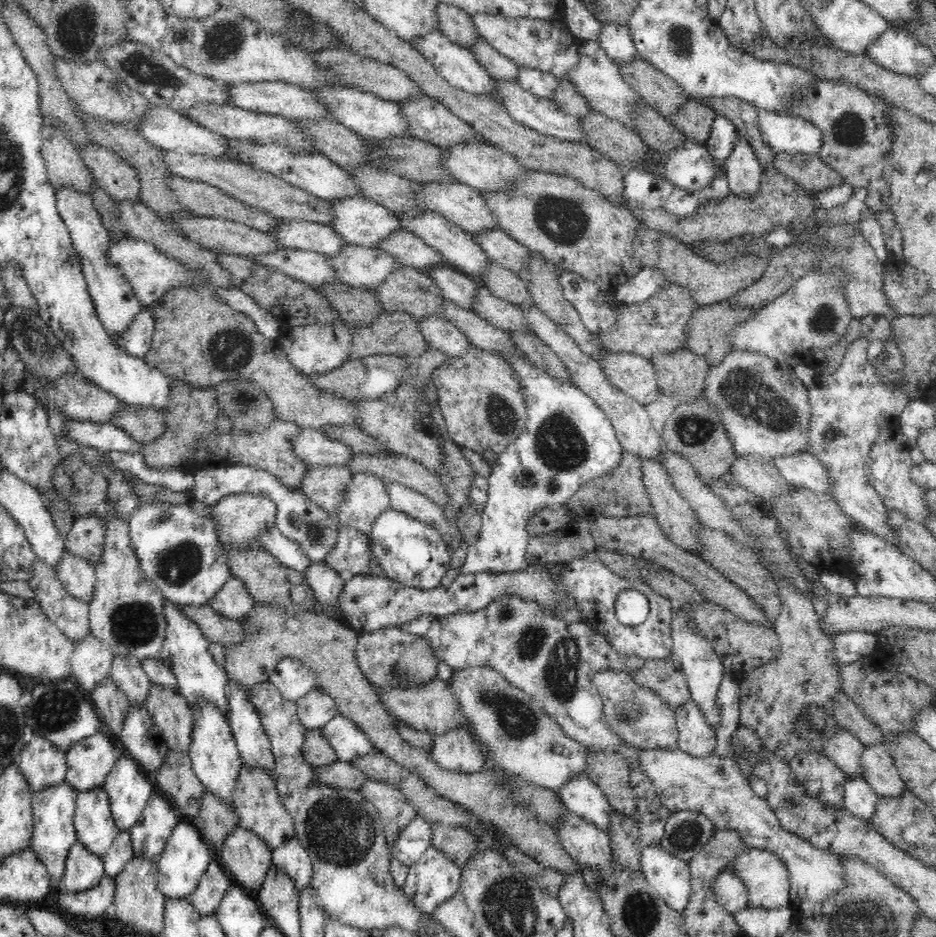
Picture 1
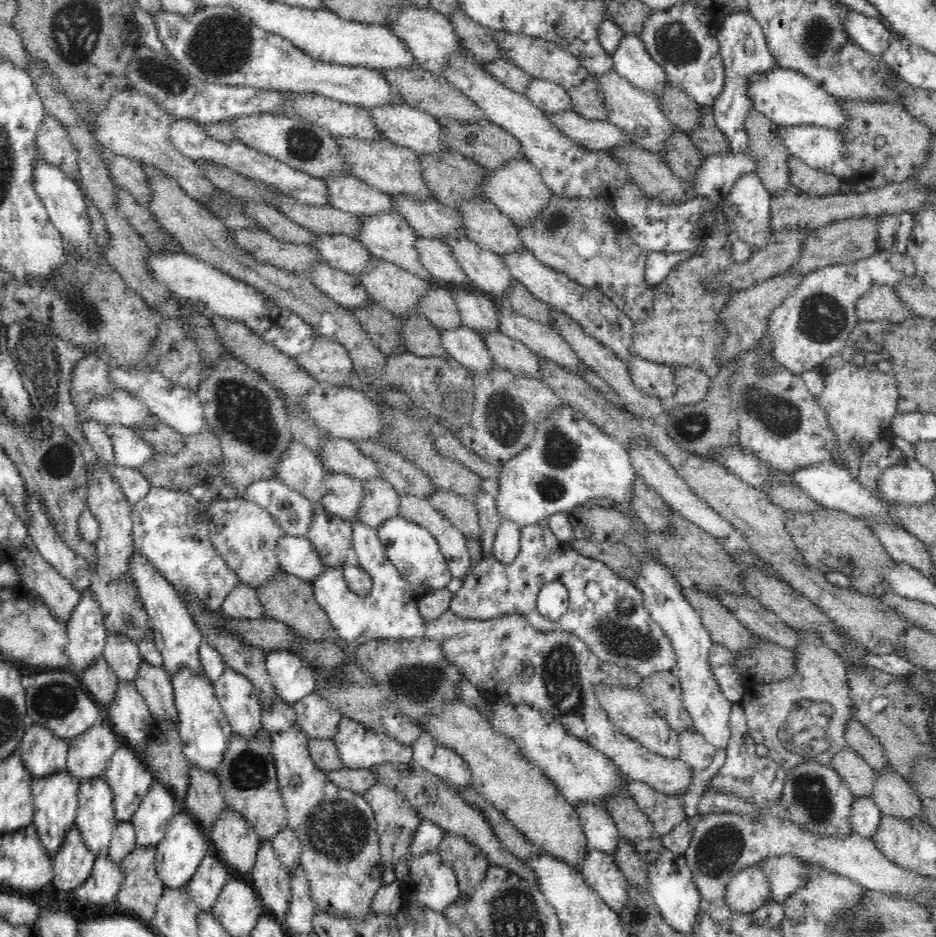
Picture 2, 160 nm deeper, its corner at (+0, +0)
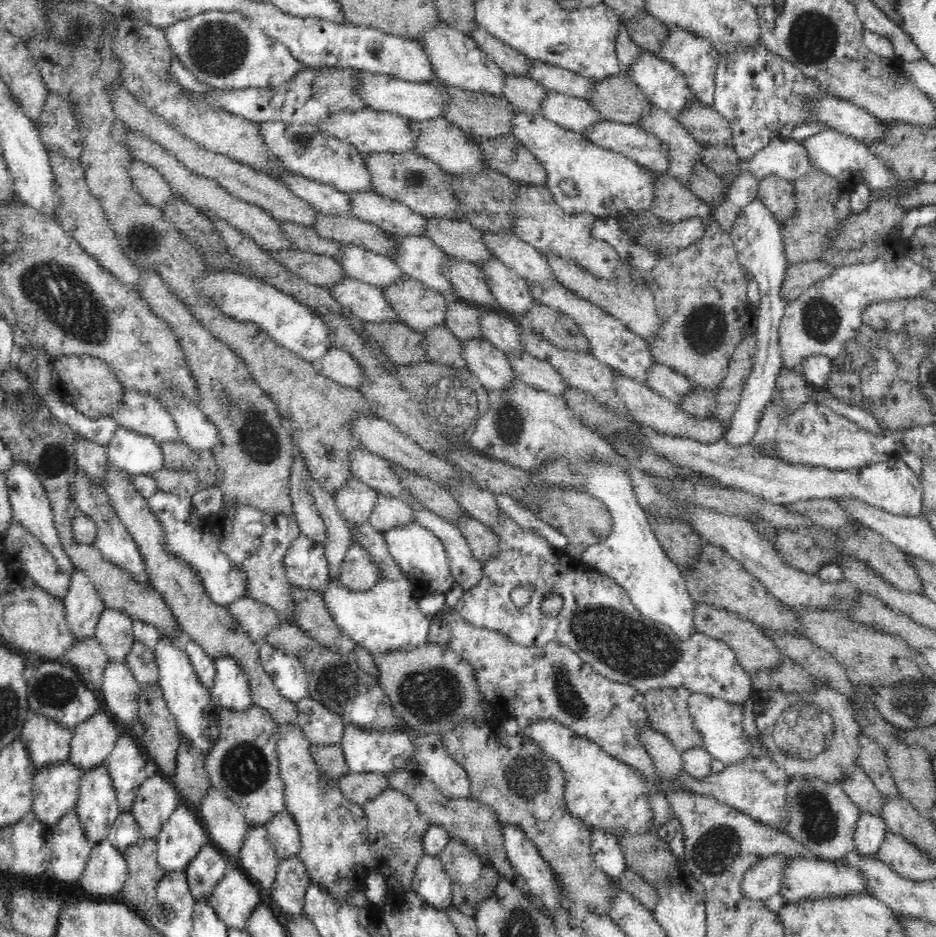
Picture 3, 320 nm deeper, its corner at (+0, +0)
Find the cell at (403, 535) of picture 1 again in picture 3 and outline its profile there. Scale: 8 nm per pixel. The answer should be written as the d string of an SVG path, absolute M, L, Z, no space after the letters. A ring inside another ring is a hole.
M414 522L408 526L396 527L383 533L393 559L409 578L417 594L445 594L452 588L455 578L442 541L424 526Z

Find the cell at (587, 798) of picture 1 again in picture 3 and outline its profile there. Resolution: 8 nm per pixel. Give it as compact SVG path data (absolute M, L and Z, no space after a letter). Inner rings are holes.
M590 827L591 851L597 866L611 880L618 878L626 872L627 864L619 837L608 830L596 830Z

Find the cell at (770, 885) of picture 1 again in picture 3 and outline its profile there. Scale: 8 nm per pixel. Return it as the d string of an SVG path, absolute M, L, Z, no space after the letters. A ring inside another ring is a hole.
M792 858L784 866L782 872L783 888L781 896L788 903L795 903L806 899L832 899L833 897L846 897L848 895L860 895L867 893L866 876L862 875L852 865L838 865L812 858Z

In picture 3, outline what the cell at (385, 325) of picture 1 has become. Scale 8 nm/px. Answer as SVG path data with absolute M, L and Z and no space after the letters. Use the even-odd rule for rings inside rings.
M436 326L426 330L428 358L434 363L452 367L467 368L466 359L462 359L461 340L446 326Z

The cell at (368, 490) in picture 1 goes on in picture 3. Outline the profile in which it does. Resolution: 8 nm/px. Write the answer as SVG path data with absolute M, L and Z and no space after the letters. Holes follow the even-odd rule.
M380 495L368 521L377 531L385 533L414 523L414 510L399 498Z

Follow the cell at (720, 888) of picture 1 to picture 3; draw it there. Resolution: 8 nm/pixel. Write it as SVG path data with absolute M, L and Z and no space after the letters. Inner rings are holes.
M782 853L769 854L751 866L742 878L742 891L748 899L764 901L782 891L782 872L792 859Z

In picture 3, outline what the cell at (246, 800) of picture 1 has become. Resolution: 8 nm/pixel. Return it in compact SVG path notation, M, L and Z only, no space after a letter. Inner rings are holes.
M250 705L245 711L218 707L218 713L218 742L205 756L207 775L216 789L238 805L249 826L265 825L278 811L286 809L285 784L277 754L278 725L258 705Z

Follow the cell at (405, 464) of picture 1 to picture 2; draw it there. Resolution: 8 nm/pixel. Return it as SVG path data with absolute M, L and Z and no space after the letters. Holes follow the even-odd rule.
M439 487L427 500L452 523L452 526L461 530L467 540L472 542L481 540L482 529L480 528L478 509L473 502L468 502L465 498L453 492L446 492Z

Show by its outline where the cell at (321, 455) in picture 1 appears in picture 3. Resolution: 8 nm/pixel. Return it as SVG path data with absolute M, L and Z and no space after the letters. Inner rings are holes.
M363 447L356 448L350 454L350 471L359 481L376 489L380 495L399 498L413 510L422 510L423 504L402 485L398 469L392 461L380 458Z

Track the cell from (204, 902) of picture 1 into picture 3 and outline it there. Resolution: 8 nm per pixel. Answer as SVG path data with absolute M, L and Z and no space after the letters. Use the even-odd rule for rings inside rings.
M212 842L201 846L185 870L194 899L209 900L210 895L214 894L214 888L224 878L228 868L227 859Z

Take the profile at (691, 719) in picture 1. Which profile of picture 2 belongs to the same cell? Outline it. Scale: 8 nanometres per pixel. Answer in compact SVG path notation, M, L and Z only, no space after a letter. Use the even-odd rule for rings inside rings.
M684 730L679 733L679 760L690 766L692 771L706 770L714 759L716 749L697 731Z

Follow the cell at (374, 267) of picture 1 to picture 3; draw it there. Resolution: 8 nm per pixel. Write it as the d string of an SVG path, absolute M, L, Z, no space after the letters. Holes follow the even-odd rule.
M406 278L402 283L386 286L382 293L394 307L398 320L415 331L426 333L446 322L449 300L418 280Z

